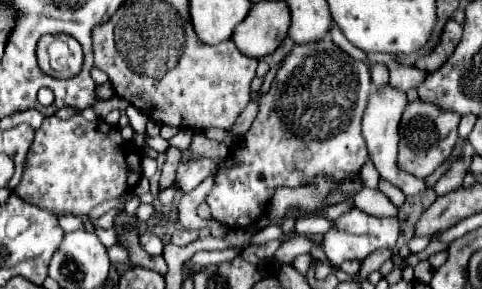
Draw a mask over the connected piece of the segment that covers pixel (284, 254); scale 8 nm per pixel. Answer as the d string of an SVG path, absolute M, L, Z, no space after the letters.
M298 235L284 242L276 251L275 257L281 264L292 264L297 256L309 253L312 247L313 243L306 235Z

